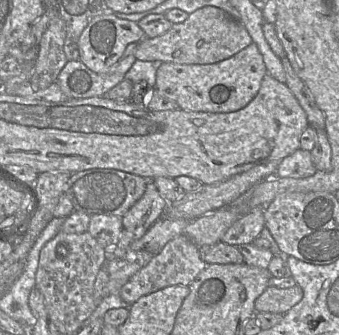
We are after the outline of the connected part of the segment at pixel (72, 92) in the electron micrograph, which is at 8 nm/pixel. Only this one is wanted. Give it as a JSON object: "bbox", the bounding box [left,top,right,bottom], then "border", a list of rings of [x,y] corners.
{"bbox":[56,43,137,99],"border":[[[137,43],[127,45],[117,63],[106,73],[90,70],[81,60],[67,60],[56,82],[68,99],[103,96],[125,79],[125,74],[135,62]]]}

